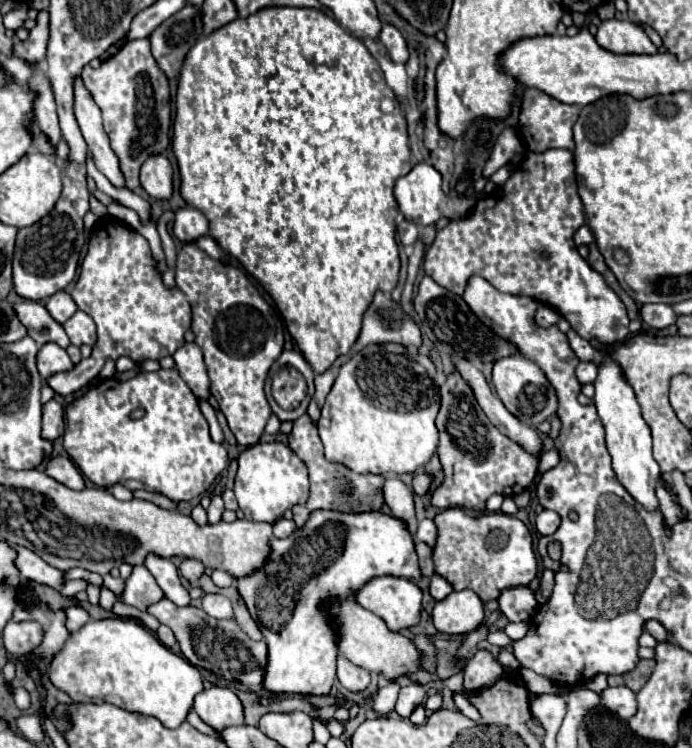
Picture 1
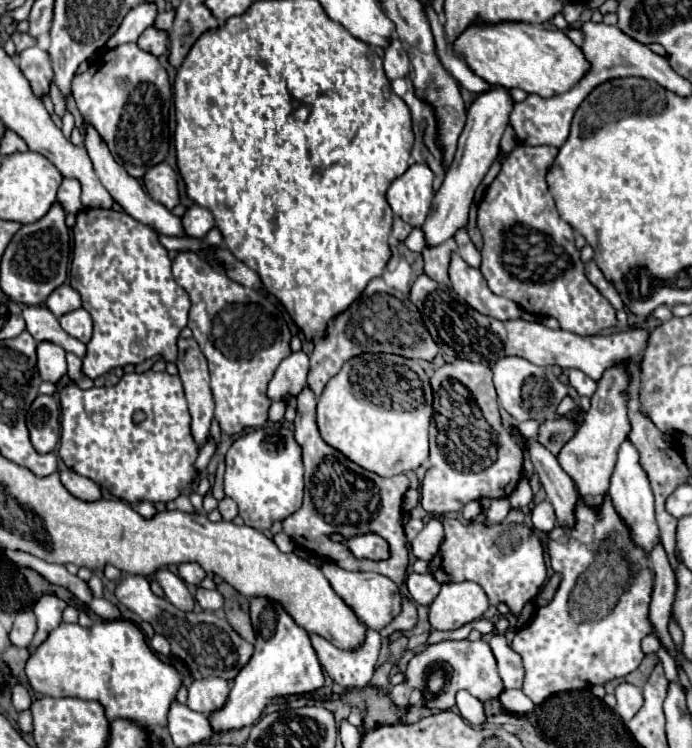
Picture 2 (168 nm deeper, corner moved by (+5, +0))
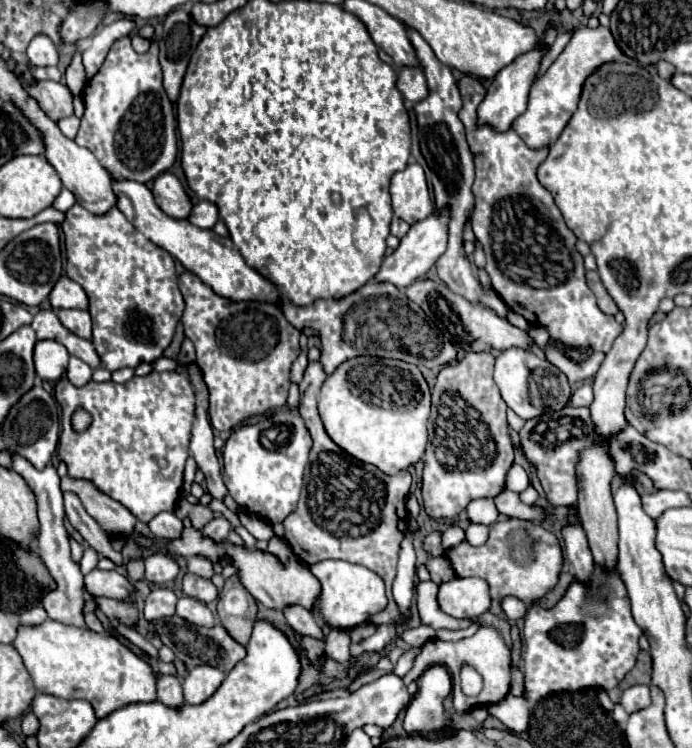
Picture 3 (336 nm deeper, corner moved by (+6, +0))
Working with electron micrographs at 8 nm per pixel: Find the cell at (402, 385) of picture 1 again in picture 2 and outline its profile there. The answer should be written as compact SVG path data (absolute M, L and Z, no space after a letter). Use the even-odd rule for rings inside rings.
M364 353L346 361L324 387L316 417L320 435L330 447L380 477L414 471L428 459L432 389L416 359Z

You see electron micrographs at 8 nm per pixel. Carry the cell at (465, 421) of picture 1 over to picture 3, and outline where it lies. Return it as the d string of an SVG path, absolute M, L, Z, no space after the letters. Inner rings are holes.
M467 353L463 361L445 365L439 375L437 383L431 389L433 407L429 419L431 441L425 451L425 469L423 469L423 503L429 517L457 517L469 501L479 497L497 497L505 489L505 475L513 463L513 443L509 437L507 427L507 405L499 395L499 389L493 381L493 355L491 353Z

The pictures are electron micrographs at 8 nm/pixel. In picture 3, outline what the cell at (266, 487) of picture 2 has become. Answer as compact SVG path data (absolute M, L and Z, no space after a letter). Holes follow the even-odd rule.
M277 411L271 417L259 419L255 425L243 425L231 433L223 447L223 483L241 511L273 525L283 523L297 509L309 449L311 437L301 417L297 413Z

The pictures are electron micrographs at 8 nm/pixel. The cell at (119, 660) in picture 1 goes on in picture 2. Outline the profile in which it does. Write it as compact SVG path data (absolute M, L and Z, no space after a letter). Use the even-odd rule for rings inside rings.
M124 619L96 621L92 627L60 623L30 653L26 675L32 689L42 695L92 699L106 709L108 719L132 719L150 729L166 725L170 703L182 685L180 673L162 663L144 641L142 631Z

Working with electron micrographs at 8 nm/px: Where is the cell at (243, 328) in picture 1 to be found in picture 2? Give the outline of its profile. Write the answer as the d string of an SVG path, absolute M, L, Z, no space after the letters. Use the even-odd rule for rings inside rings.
M192 251L180 253L174 259L172 273L192 301L188 327L208 359L212 375L210 385L216 401L214 419L228 435L240 433L246 427L262 427L268 421L268 409L272 405L266 387L280 361L292 353L292 333L282 309L270 303L262 293L242 287L230 277L218 273Z

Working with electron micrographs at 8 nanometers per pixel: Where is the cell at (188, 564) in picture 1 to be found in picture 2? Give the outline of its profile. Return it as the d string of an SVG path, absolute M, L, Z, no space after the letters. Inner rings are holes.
M182 563L178 569L180 569L180 577L192 585L200 585L206 577L204 569L200 565L194 565L194 563Z

